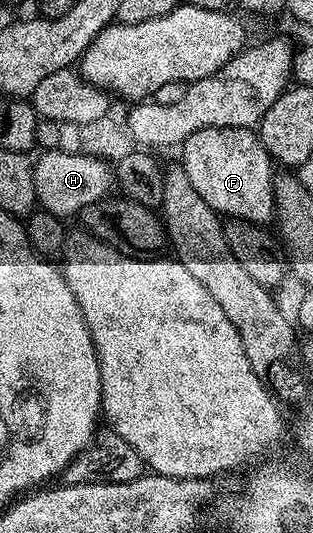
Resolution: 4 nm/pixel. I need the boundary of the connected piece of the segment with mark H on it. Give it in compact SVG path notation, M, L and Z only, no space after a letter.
M59 148L39 153L34 158L35 200L38 208L49 211L64 219L74 218L89 203L97 203L108 196L113 189L113 169L106 160L90 154L68 153Z

